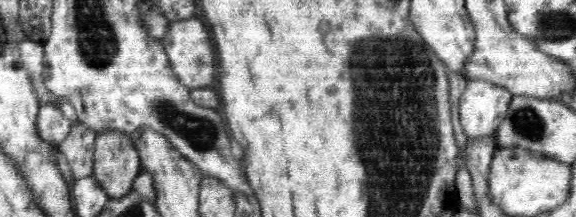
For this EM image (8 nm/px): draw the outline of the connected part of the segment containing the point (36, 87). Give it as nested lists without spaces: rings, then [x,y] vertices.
[[[24,38],[19,43],[20,48],[20,56],[22,65],[28,70],[28,75],[30,76],[30,82],[33,85],[33,90],[35,91],[35,94],[37,95],[38,102],[43,104],[55,104],[59,106],[58,104],[58,96],[51,94],[51,92],[48,91],[48,88],[45,86],[44,78],[42,75],[43,69],[44,69],[44,45],[42,42],[31,40],[29,38]]]

